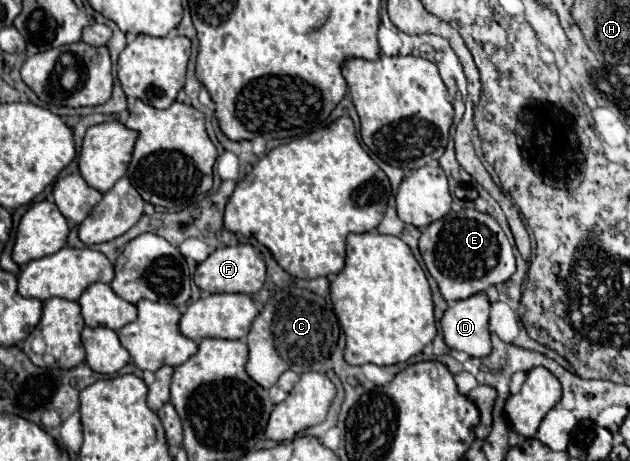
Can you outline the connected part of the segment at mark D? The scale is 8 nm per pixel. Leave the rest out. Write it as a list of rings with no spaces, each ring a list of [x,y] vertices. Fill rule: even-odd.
[[[484,292],[458,300],[440,320],[444,342],[450,350],[462,350],[472,358],[486,358],[492,352],[488,332],[488,298]]]

